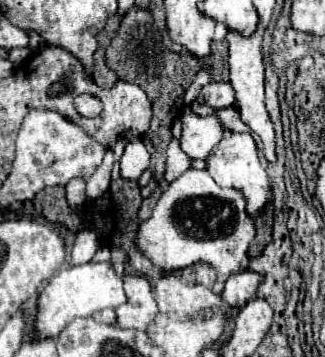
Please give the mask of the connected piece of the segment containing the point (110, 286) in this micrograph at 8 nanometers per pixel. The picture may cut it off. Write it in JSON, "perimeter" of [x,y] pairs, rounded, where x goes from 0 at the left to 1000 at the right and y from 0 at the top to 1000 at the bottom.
{"perimeter":[[[289,709],[289,720],[265,742],[218,742],[154,776],[148,798],[111,838],[111,899],[98,938],[111,950],[178,944],[178,933],[234,888],[277,888],[283,877],[320,860],[375,854],[388,843],[388,826],[375,815],[375,782],[351,765],[348,742],[338,737],[345,739],[342,709]]]}

